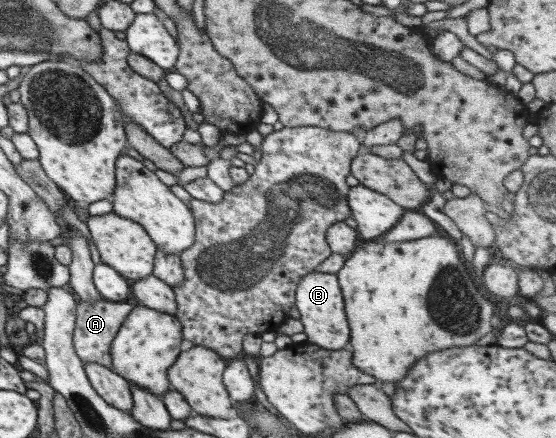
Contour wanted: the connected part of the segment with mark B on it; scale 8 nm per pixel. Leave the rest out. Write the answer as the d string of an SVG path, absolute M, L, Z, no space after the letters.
M312 271L303 275L295 287L294 307L298 310L307 343L324 348L326 351L339 350L348 346L350 334L336 274Z

